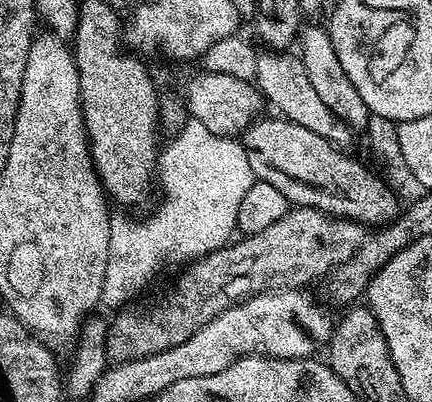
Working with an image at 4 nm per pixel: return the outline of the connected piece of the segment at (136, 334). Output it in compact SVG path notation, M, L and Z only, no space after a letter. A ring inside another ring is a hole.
M292 206L286 213L285 217L281 217L281 221L273 221L273 225L269 225L265 229L261 229L261 233L253 233L252 235L243 235L242 237L236 238L234 241L236 243L231 243L228 247L223 247L224 245L216 246L214 249L208 250L207 255L204 259L199 259L175 284L171 287L171 292L168 293L164 299L159 299L156 303L151 303L148 307L143 307L140 311L127 311L128 309L123 309L118 312L119 315L114 320L110 320L109 326L107 328L107 358L112 364L124 363L125 361L133 361L134 359L144 359L149 357L153 353L161 353L165 349L170 347L176 347L181 345L181 341L185 341L189 337L193 337L193 333L197 333L197 329L201 329L201 325L205 325L209 321L213 321L213 317L217 317L221 313L225 313L225 309L233 309L233 305L237 305L241 301L249 301L249 297L254 295L260 295L266 291L282 291L285 287L297 287L300 289L306 288L307 283L311 283L314 279L319 279L328 276L335 268L340 267L345 261L349 261L353 256L358 253L361 249L361 245L369 237L369 231L366 226L362 223L355 223L351 219L339 219L335 215L326 215L323 211L318 211L312 207L297 207Z

